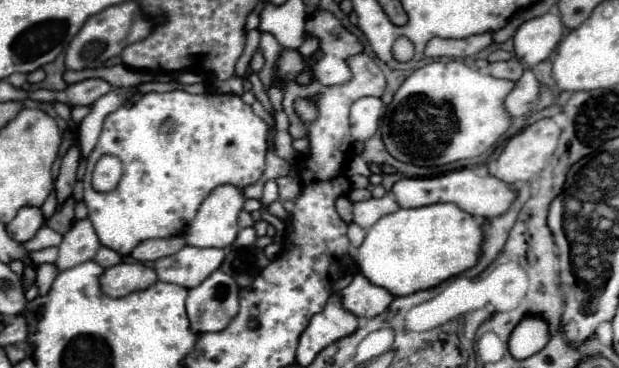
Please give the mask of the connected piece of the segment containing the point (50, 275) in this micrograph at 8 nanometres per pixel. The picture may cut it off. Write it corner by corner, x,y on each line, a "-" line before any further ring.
43,263
43,265
37,269
37,283
39,283
41,295
47,293
47,289
51,287
55,275
57,275
57,267
55,267
53,263

